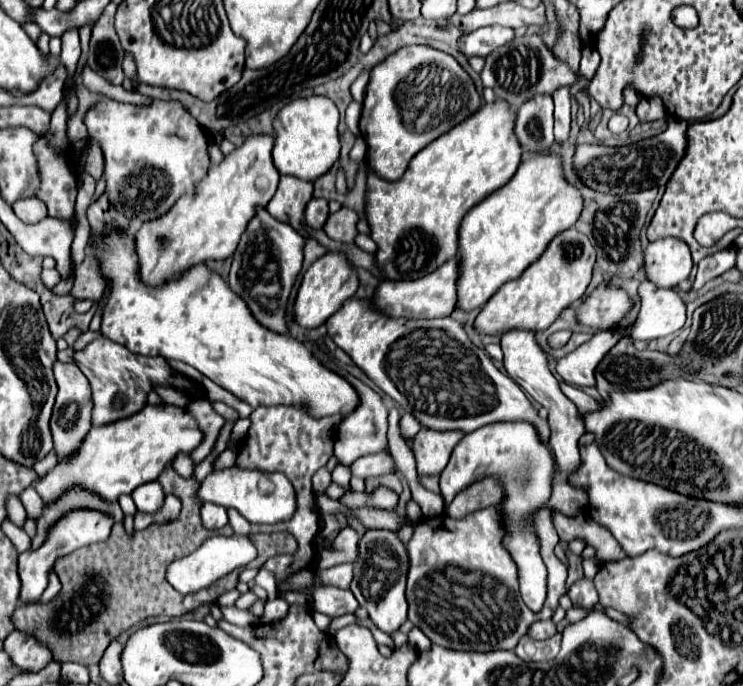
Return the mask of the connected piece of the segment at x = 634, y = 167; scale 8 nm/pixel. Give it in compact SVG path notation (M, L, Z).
M669 118L669 126L659 136L633 142L627 146L601 146L601 144L579 144L573 154L573 168L579 180L601 194L635 194L651 186L665 186L669 176L683 158L687 122L679 118Z

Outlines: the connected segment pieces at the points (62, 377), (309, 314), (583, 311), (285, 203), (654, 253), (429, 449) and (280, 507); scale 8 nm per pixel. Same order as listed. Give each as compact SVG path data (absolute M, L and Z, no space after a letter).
M55 362L53 374L57 380L59 392L57 392L57 400L55 400L55 408L53 408L53 416L51 416L51 432L53 432L57 456L65 458L67 454L73 452L75 446L79 446L79 442L91 428L91 390L89 390L87 378L75 364Z
M327 252L319 260L315 260L309 270L303 274L299 292L295 296L293 304L293 320L301 328L319 328L327 322L331 314L335 314L347 298L351 298L357 290L357 274L347 262L347 258L341 252Z
M601 284L591 296L581 302L577 318L585 326L595 326L601 330L615 328L631 308L631 304L633 302L627 298L625 290Z
M281 176L275 196L269 200L267 210L285 222L291 222L291 226L297 226L297 230L305 236L301 230L303 210L307 202L313 196L313 184L309 180L301 180L295 176Z
M661 238L645 248L645 276L659 288L675 288L687 280L691 266L689 246L679 238Z
M421 428L413 440L413 454L419 476L439 476L449 462L451 450L465 436L461 430L431 430Z
M225 468L211 472L195 492L199 502L213 502L239 510L243 518L253 524L275 524L291 518L295 512L295 494L291 482L279 472L261 472L261 470L243 470L243 468Z

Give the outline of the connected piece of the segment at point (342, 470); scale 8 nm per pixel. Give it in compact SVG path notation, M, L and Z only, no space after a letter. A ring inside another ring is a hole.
M337 466L333 470L331 478L333 478L333 482L337 482L337 484L341 484L341 486L347 488L349 486L349 478L351 478L351 468L349 466Z

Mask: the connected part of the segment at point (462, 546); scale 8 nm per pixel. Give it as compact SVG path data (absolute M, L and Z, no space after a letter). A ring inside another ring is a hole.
M497 506L477 510L475 514L469 514L463 520L453 520L447 516L439 518L423 518L423 522L417 522L413 528L413 536L407 542L407 554L409 554L409 572L407 572L407 604L409 604L409 620L429 636L433 644L439 644L449 650L473 650L473 652L491 652L491 650L513 650L521 636L525 636L527 626L535 620L549 620L553 616L553 610L557 608L557 600L561 594L565 594L565 564L553 554L555 544L559 542L555 526L553 526L553 510L543 508L535 516L535 526L539 534L539 542L543 544L543 560L547 566L547 600L541 608L541 612L531 612L525 602L519 598L519 586L517 586L517 570L511 562L511 556L503 552L501 548L501 530L499 530L499 512Z

